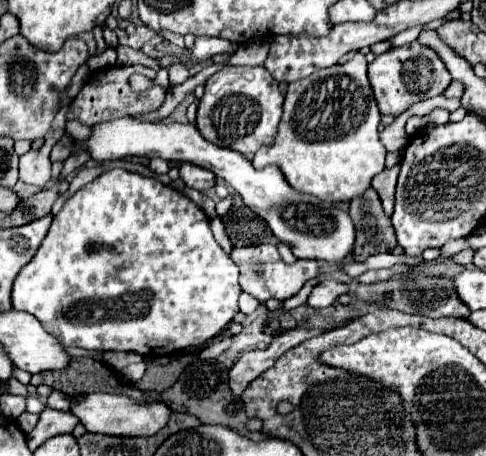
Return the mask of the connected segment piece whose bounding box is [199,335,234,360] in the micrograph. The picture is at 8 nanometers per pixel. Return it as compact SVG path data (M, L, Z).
M234 336L226 337L215 343L211 343L206 348L200 351L200 358L206 359L216 359L219 357L233 342Z

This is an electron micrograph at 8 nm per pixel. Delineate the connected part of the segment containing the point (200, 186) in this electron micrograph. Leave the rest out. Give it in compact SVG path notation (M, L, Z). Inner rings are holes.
M187 162L181 164L179 176L189 188L195 188L199 192L205 192L205 190L215 186L215 174L205 170L205 168L199 168L195 164L187 164Z

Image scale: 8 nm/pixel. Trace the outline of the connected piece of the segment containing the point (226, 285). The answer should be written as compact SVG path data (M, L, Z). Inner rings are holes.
M113 168L97 176L93 182L77 190L71 198L65 200L63 208L53 216L53 224L39 246L33 260L21 268L13 282L11 302L13 310L23 310L33 314L43 328L53 334L59 342L65 346L79 346L85 350L125 350L125 352L137 352L141 356L149 354L173 354L177 350L189 348L189 346L203 346L211 338L215 338L239 312L237 300L239 300L241 288L239 288L239 268L237 264L221 250L221 246L215 242L209 226L209 218L205 212L189 200L185 194L179 194L171 186L161 184L155 178L145 178L137 172L127 172L121 168Z

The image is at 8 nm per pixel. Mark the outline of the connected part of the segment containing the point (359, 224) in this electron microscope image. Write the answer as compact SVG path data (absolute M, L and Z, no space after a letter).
M369 188L357 200L351 200L349 214L357 228L357 240L353 248L353 258L357 262L363 262L371 254L389 252L393 246L397 246L391 220L383 214L381 200L373 188Z

